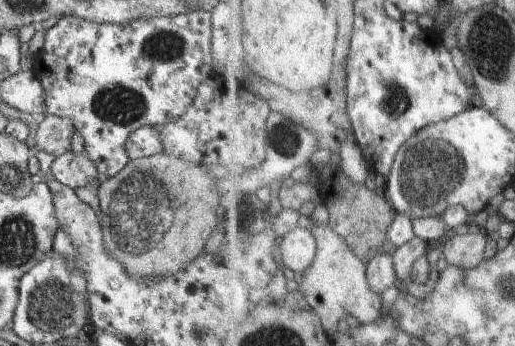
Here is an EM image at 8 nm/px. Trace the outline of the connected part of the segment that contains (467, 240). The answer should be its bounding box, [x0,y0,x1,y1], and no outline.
[443,231,490,269]

